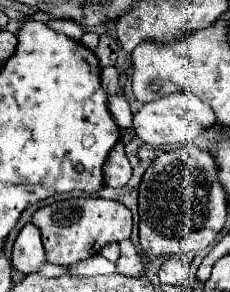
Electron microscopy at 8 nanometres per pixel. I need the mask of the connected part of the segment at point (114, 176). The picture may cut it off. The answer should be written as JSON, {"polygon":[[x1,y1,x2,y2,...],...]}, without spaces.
{"polygon":[[121,141,111,149,103,167,103,177,105,177,105,185,109,187,125,187,129,183,131,165,129,165,129,159,125,155]]}

